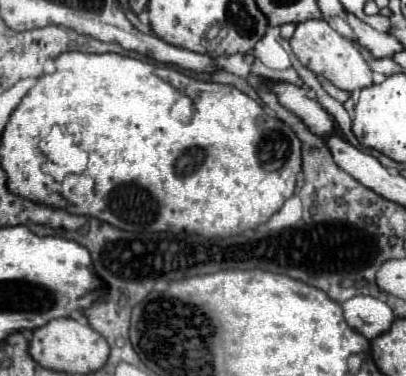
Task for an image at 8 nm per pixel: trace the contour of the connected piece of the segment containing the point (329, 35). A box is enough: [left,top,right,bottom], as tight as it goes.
[290,19,390,93]

